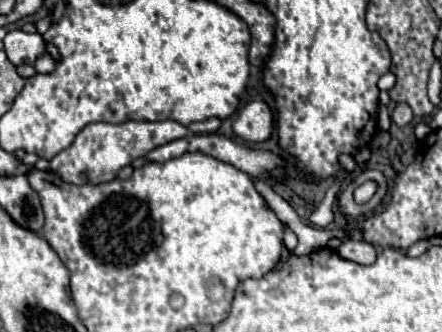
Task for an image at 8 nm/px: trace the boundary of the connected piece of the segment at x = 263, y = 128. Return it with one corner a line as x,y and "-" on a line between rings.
252,100
236,114
232,128
246,142
264,142
274,132
274,114
266,102

